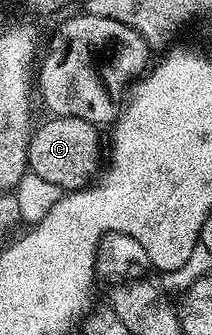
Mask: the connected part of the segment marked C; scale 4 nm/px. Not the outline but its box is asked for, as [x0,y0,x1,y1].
[28,117,101,192]

